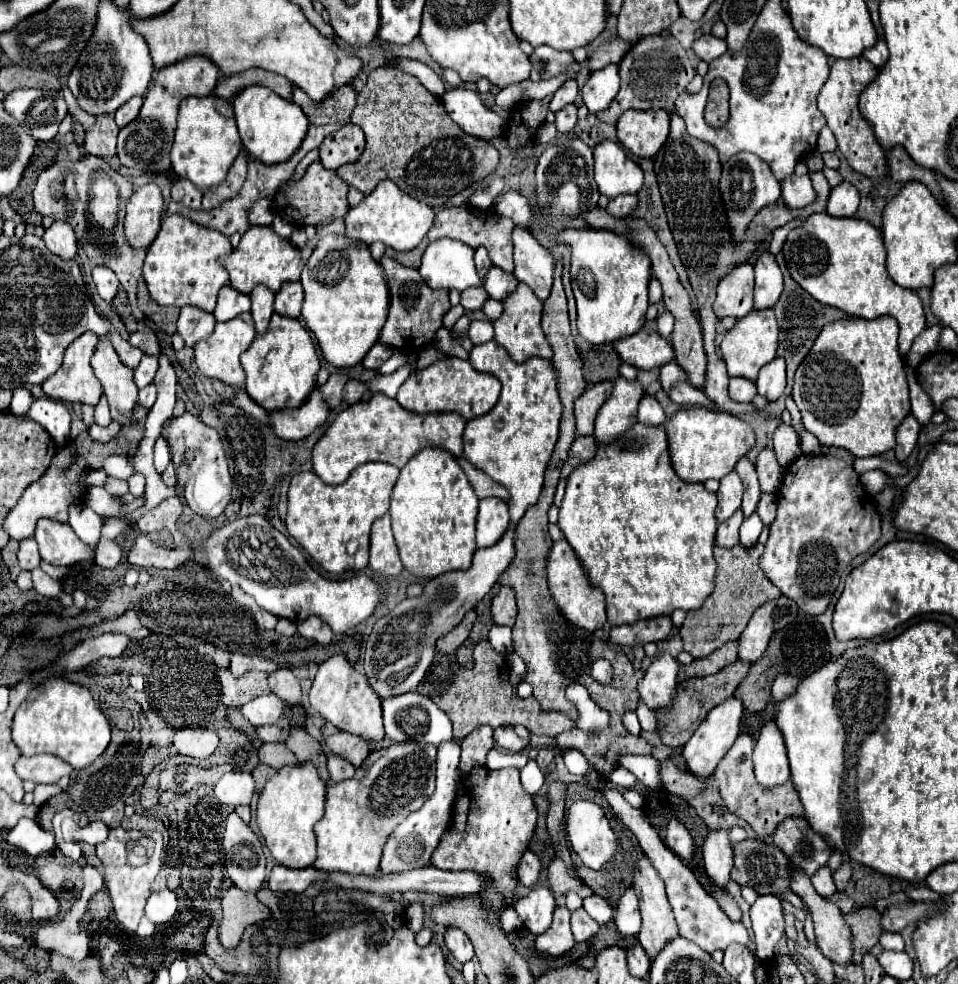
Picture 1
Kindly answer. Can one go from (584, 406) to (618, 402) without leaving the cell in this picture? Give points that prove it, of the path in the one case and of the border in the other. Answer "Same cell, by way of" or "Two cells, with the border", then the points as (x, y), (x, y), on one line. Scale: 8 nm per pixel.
Two cells, with the border (593, 436), (596, 416), (602, 404), (612, 394), (613, 381)

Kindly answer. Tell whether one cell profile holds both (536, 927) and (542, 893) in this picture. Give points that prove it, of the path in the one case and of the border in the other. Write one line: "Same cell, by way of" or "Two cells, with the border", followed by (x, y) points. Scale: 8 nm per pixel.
Same cell, by way of (541, 925)

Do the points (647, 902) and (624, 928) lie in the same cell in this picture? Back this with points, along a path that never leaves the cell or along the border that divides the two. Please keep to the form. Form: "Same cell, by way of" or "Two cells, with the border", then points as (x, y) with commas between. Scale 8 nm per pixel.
Two cells, with the border (631, 887), (634, 889), (634, 892), (636, 893), (638, 901), (638, 910), (641, 916), (641, 930), (637, 937)

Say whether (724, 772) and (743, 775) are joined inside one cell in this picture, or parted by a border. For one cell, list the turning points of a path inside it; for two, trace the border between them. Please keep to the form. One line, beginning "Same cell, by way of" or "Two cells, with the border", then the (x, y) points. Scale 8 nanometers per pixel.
Same cell, by way of (734, 779)

